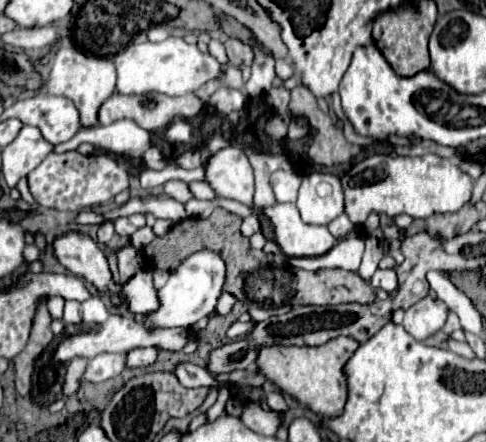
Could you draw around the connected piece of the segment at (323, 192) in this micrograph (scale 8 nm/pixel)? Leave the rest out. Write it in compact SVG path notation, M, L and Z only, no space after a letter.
M313 172L303 178L297 208L305 224L329 224L341 216L341 182L333 174Z

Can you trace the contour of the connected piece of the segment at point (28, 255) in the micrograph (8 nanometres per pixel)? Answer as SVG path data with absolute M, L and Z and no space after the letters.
M35 244L27 246L27 250L25 250L25 260L29 262L29 268L31 268L33 272L41 272L41 270L43 270L43 268L41 268L41 262L39 262L39 248L37 248Z

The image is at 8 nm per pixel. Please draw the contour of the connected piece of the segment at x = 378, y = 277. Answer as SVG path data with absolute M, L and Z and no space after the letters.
M377 270L371 278L373 288L383 288L385 292L393 292L397 288L397 274L395 270Z

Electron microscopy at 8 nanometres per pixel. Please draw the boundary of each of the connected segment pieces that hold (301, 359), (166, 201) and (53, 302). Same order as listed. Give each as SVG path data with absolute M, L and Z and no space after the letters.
M337 336L321 346L263 346L257 352L257 370L283 392L293 396L297 402L309 406L319 416L337 416L347 400L345 374L341 368L345 360L357 350L357 342L347 336Z
M151 194L145 196L135 196L121 208L113 208L109 214L105 214L107 220L117 220L119 216L131 216L135 212L151 212L155 218L169 218L173 222L181 222L187 218L185 208L181 202L175 202L171 198L157 198Z
M53 296L53 298L49 298L47 300L47 310L49 310L49 314L51 314L51 318L55 318L55 320L61 320L63 318L63 298L59 298L59 296Z

